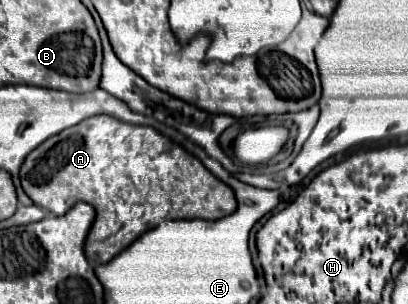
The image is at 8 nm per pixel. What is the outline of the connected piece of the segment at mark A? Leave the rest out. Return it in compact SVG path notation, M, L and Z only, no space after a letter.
M94 115L66 129L66 133L58 133L58 137L50 137L50 141L38 145L38 149L34 149L34 153L30 153L20 167L20 185L24 193L34 201L34 205L50 209L54 215L66 213L78 201L94 207L96 219L84 243L84 253L90 265L96 265L96 261L108 263L142 233L154 229L154 225L162 219L216 221L234 213L236 209L234 191L226 183L218 181L196 157L190 157L190 153L186 153L180 145L166 141L166 137L162 137L156 129L130 125L110 115Z

